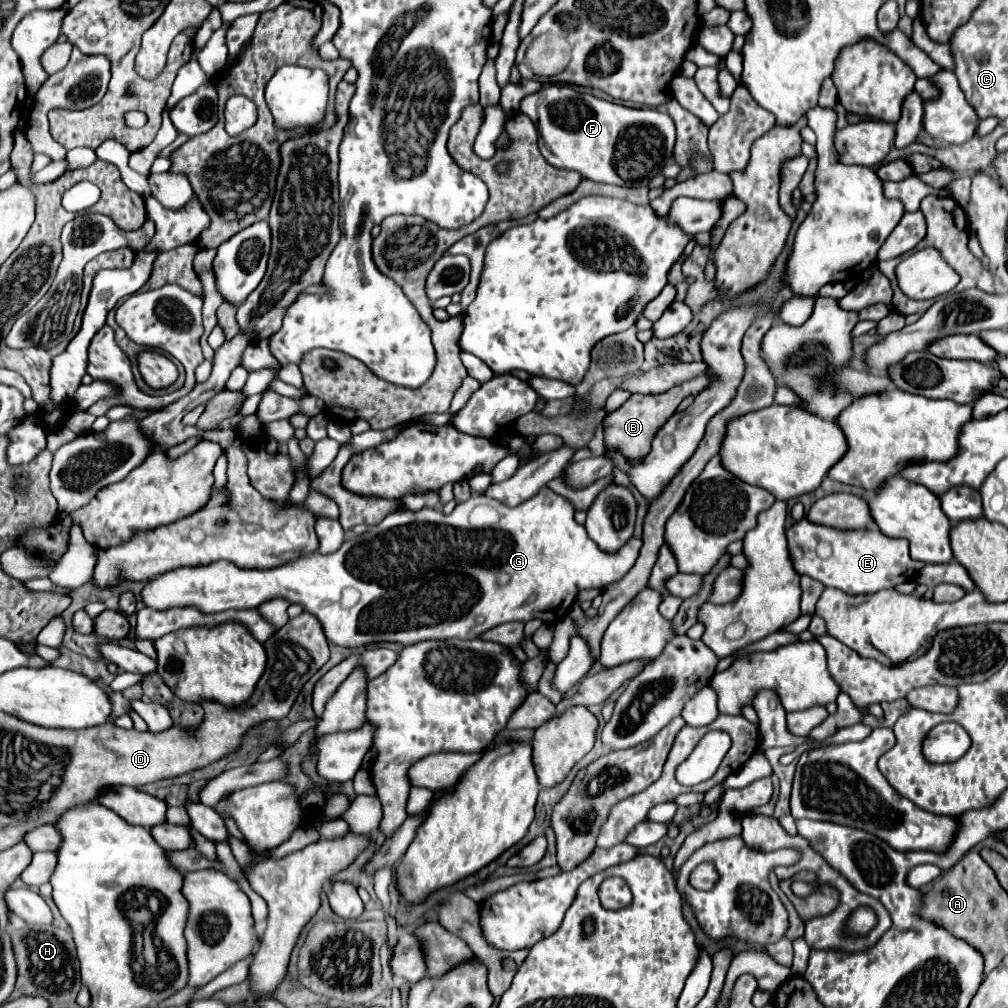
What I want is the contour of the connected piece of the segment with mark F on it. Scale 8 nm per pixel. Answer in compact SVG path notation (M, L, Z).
M546 85L526 95L520 101L520 111L536 123L542 137L540 153L550 165L578 171L582 177L598 183L648 187L654 175L672 159L676 141L674 121L654 109L624 107L588 93L578 93L568 85Z

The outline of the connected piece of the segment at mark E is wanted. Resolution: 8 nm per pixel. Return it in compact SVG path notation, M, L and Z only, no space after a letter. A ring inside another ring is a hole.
M798 521L794 527L786 531L788 537L788 551L794 569L800 575L810 575L812 579L824 583L826 587L840 589L848 595L866 595L876 593L880 589L894 587L904 581L912 581L916 573L924 567L922 561L914 561L908 553L908 541L904 539L892 539L880 533L876 527L864 529L864 531L852 531L852 533L840 533L838 529L828 529L822 525L812 525L806 521ZM818 543L828 543L832 553L822 559L816 553Z

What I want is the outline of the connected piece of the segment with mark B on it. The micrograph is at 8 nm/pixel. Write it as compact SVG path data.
M700 375L694 381L686 381L686 383L682 383L678 387L672 387L670 391L660 393L660 395L634 393L624 405L620 405L614 411L608 411L604 421L602 421L606 451L620 451L630 461L642 459L644 455L650 453L650 445L652 445L652 439L656 437L656 431L664 425L664 421L668 421L668 417L676 411L680 401L688 395L698 395L700 391L704 391L708 387L708 383L710 383L710 377Z

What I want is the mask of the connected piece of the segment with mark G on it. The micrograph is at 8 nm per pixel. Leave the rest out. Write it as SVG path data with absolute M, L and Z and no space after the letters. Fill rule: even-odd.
M544 487L544 489L540 489L540 493L536 497L532 497L532 501L524 501L524 505L520 505L520 507L506 507L500 501L490 499L486 495L474 495L468 501L456 505L456 509L450 515L444 515L442 511L436 511L436 509L396 511L396 513L390 513L380 525L370 527L366 533L346 537L346 541L342 543L342 547L336 553L328 553L328 555L312 553L312 555L300 557L292 563L286 563L286 565L280 565L280 567L274 567L274 569L240 569L230 561L216 561L216 563L210 563L210 565L204 565L204 567L180 567L180 569L174 569L174 571L168 571L168 573L160 575L158 579L148 581L148 585L142 591L142 597L144 597L146 607L150 607L150 609L168 609L168 607L192 605L192 607L198 607L204 613L220 613L220 611L228 611L228 609L254 609L254 607L260 607L262 603L270 601L270 599L284 599L288 603L302 605L306 613L314 615L322 623L326 639L334 645L340 645L340 647L362 647L362 645L382 643L382 641L396 641L396 643L402 643L402 645L414 645L414 643L426 641L426 639L454 639L454 637L480 639L482 633L494 629L496 625L510 623L510 621L526 623L534 617L540 617L544 623L554 623L554 619L558 621L562 617L560 615L562 603L564 603L564 615L566 615L570 605L574 603L578 591L606 587L606 585L618 581L620 577L624 577L632 569L632 565L636 563L640 547L642 547L642 541L632 537L618 553L610 555L610 553L600 551L598 545L586 535L586 529L574 521L574 507L568 501L564 501L564 497L552 493ZM346 587L350 591L346 591L346 605L344 605L342 603L342 591Z

